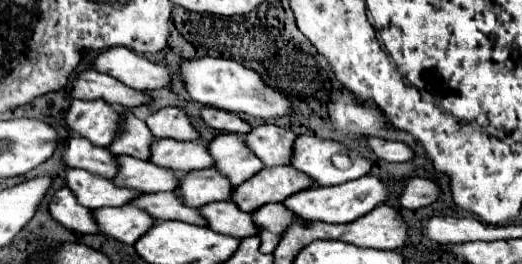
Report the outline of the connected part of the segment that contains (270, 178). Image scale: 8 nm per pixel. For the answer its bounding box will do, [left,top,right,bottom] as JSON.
[232,166,314,212]

